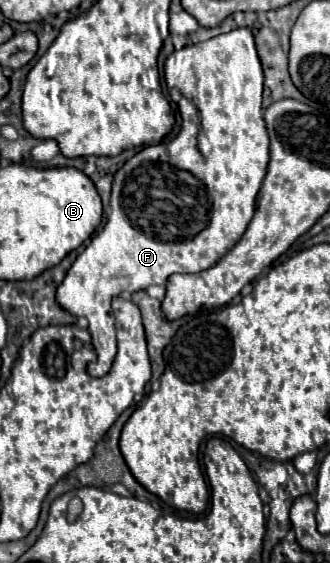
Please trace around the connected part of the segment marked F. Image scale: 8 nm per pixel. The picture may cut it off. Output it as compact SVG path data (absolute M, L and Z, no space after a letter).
M236 28L228 34L220 34L216 38L210 38L206 42L198 42L192 46L184 46L182 50L176 50L168 56L166 64L164 64L164 78L166 78L166 86L170 92L170 98L178 104L180 116L182 116L182 130L178 132L178 136L166 144L158 144L158 146L148 146L144 150L140 150L134 158L130 158L114 176L112 182L112 200L110 200L110 216L104 224L104 228L100 232L94 234L94 238L90 240L90 244L84 248L84 252L78 254L76 262L70 266L70 270L66 272L66 278L62 280L62 284L58 286L58 294L56 300L58 304L68 310L70 314L76 316L86 316L90 322L90 334L92 334L92 344L94 350L98 354L98 360L94 364L88 364L88 374L90 376L104 376L116 356L116 328L115 320L110 314L110 300L112 296L118 296L122 292L136 292L136 290L144 290L152 284L166 284L168 276L174 272L202 272L208 270L210 266L214 266L244 234L248 222L252 220L254 208L256 208L256 196L258 190L262 186L262 180L266 176L266 166L268 166L268 132L266 132L266 124L262 118L262 82L264 82L264 74L262 74L262 66L256 54L256 46L254 46L254 38L252 32L248 28Z

